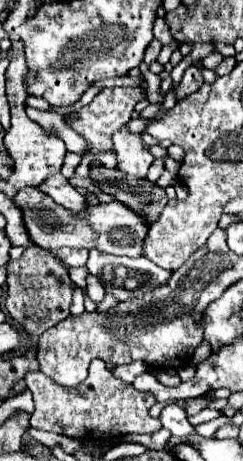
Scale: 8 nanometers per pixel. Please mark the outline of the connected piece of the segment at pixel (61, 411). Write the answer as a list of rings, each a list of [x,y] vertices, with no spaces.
[[[93,360],[89,366],[89,376],[75,388],[59,388],[59,384],[55,384],[41,372],[29,372],[25,376],[25,384],[33,392],[35,400],[31,426],[43,432],[55,432],[77,440],[99,442],[129,432],[151,434],[161,428],[159,420],[151,418],[149,414],[149,408],[155,404],[155,398],[115,378],[107,370],[103,360]]]

